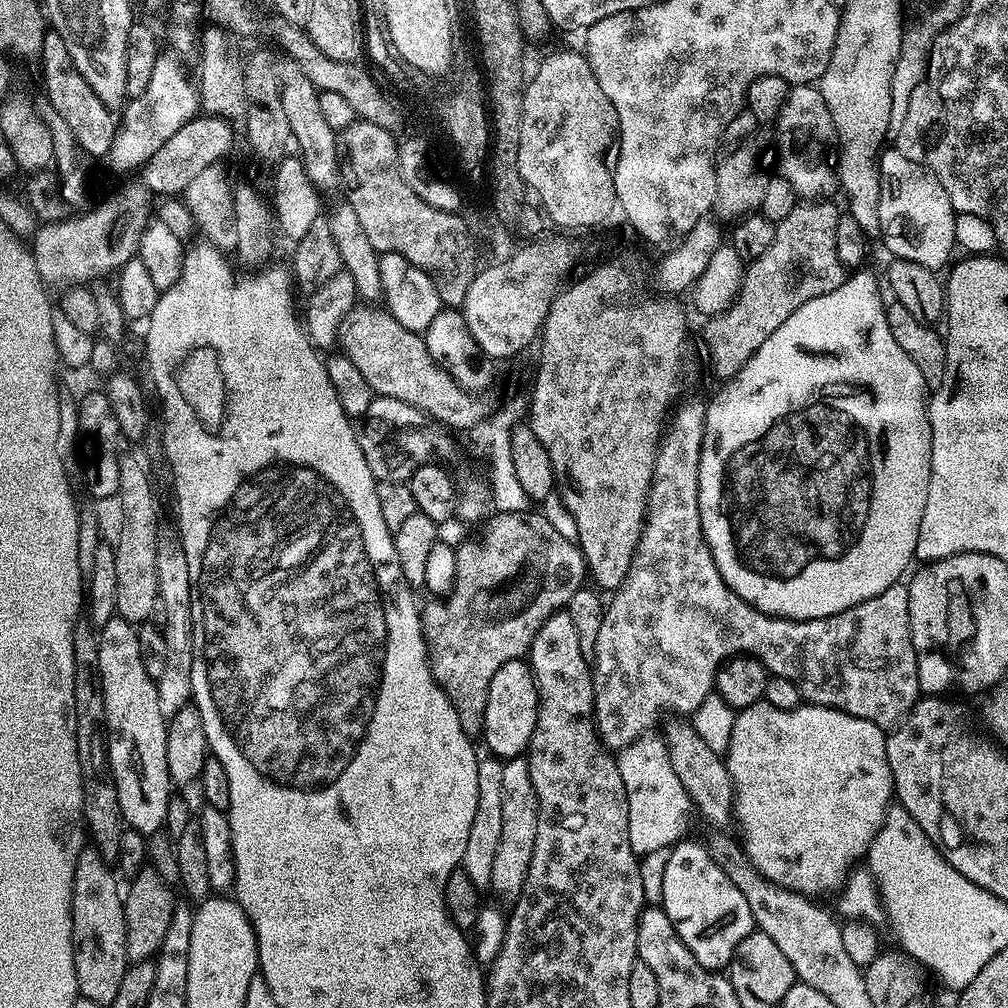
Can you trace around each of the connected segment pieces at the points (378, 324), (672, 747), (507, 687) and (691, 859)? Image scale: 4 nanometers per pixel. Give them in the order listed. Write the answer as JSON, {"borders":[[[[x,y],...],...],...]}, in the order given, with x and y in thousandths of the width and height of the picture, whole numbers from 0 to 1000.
{"borders":[[[[377,304],[349,306],[339,319],[335,338],[336,348],[345,353],[347,359],[351,359],[351,363],[355,363],[355,368],[363,374],[363,379],[367,379],[370,390],[373,393],[395,395],[395,399],[403,399],[407,403],[419,407],[424,413],[428,413],[430,417],[434,417],[436,421],[439,421],[445,427],[451,427],[451,425],[465,427],[472,421],[478,420],[485,412],[486,405],[483,405],[472,394],[475,392],[460,385],[441,365],[435,363],[435,359],[431,359],[431,355],[427,355],[427,347],[423,347],[423,339],[418,330],[403,327],[403,323],[399,323],[399,319],[392,317],[384,308],[380,305],[373,305]]],[[[663,712],[658,715],[657,729],[659,739],[665,748],[665,760],[669,760],[669,768],[673,768],[673,776],[681,784],[684,795],[694,804],[695,808],[703,813],[706,819],[718,819],[728,810],[726,801],[726,773],[722,767],[721,757],[716,753],[715,747],[704,744],[700,736],[688,724],[686,713]]],[[[523,654],[507,655],[494,664],[494,669],[486,673],[486,688],[482,696],[482,712],[478,734],[484,737],[483,744],[493,752],[516,752],[524,745],[524,737],[530,728],[534,708],[534,688],[532,674],[527,658]]],[[[680,832],[662,846],[659,866],[655,869],[655,893],[659,905],[669,915],[673,931],[681,935],[685,946],[696,958],[721,961],[730,940],[748,923],[744,898],[735,883],[708,857],[699,838]]]]}

